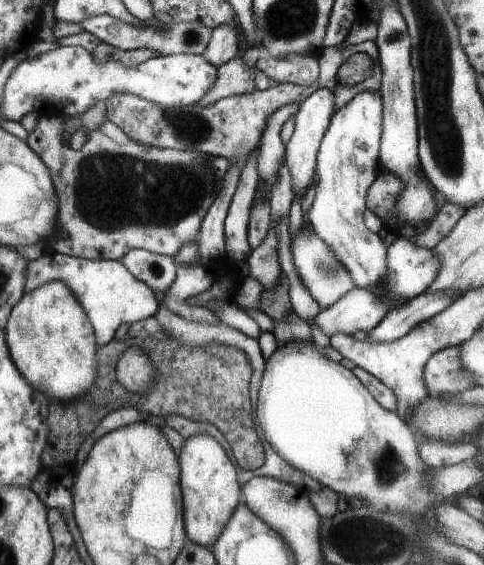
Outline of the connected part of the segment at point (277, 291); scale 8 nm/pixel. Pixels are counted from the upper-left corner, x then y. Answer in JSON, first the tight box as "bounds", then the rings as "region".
{"bounds":[258,270,292,320],"region":[[[282,270],[274,286],[263,291],[260,295],[258,305],[260,311],[265,313],[271,320],[281,320],[286,314],[292,313],[288,296],[287,276]]]}

